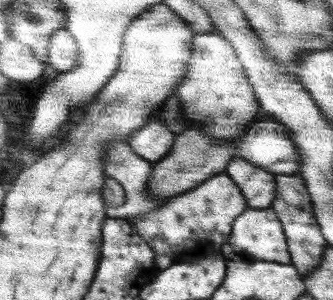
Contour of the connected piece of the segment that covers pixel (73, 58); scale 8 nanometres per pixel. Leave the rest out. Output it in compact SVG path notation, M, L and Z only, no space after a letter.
M68 28L56 32L52 38L49 65L56 67L60 72L72 71L81 60L81 49L72 31Z

